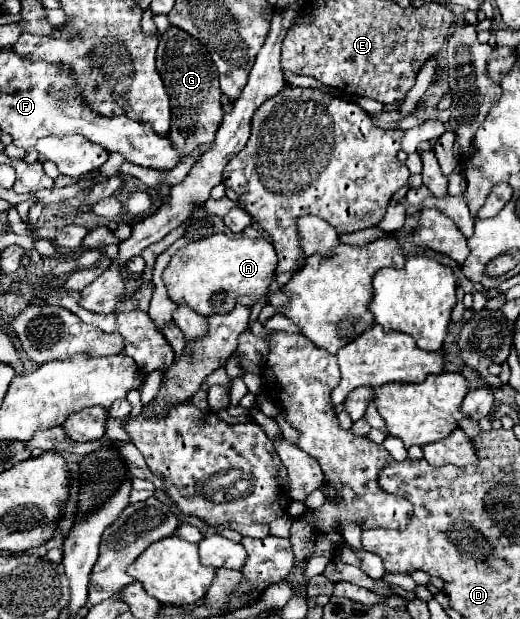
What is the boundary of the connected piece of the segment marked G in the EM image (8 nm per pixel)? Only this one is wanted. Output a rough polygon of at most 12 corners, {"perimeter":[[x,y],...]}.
{"perimeter":[[175,25],[157,69],[171,97],[169,139],[207,151],[223,121],[209,51]]}

